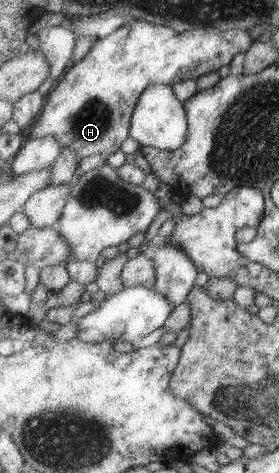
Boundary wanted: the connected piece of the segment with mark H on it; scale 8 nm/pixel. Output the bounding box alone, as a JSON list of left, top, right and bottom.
[23,18,252,158]

